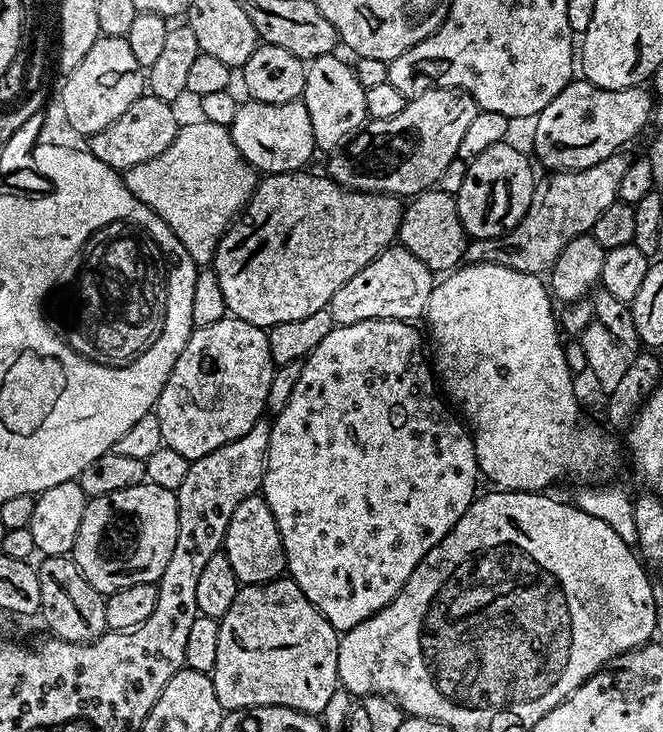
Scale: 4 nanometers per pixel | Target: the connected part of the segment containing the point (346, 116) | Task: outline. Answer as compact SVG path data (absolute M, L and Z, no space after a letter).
M330 55L311 61L302 81L302 95L310 110L312 123L312 147L317 153L320 151L324 156L334 155L333 157L345 147L346 141L361 127L364 120L364 90L348 73L347 63L338 59L335 55Z

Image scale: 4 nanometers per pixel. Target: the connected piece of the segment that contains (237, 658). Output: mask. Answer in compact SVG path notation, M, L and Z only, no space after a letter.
M290 578L271 580L265 584L246 584L234 598L230 610L220 619L218 658L211 670L214 694L229 712L243 708L282 706L309 714L323 714L330 698L338 691L338 646L341 633L302 594Z

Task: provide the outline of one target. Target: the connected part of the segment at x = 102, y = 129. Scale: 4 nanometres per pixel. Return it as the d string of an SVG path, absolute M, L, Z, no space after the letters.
M136 96L134 102L126 106L126 110L118 110L118 114L114 114L114 118L110 118L102 126L81 131L79 148L94 154L94 158L102 158L102 162L110 162L113 169L123 170L130 162L154 154L166 142L174 127L174 119L168 113L168 108L165 101L155 100L153 96Z

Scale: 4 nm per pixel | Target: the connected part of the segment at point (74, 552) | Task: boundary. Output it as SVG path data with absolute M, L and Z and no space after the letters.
M142 483L126 490L114 490L114 494L102 494L89 499L82 514L82 526L78 526L78 538L71 550L71 557L82 570L86 582L101 594L117 592L126 586L156 584L174 554L174 542L178 542L178 502L175 492L157 484Z

